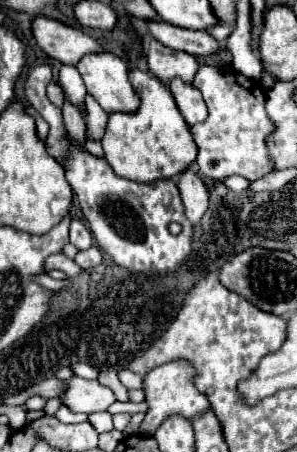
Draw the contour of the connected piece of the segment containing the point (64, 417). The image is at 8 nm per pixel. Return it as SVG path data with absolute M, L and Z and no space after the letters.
M62 405L58 411L56 411L58 419L62 423L80 423L80 421L88 421L88 415L86 413L74 413L74 411L68 411L66 405Z

